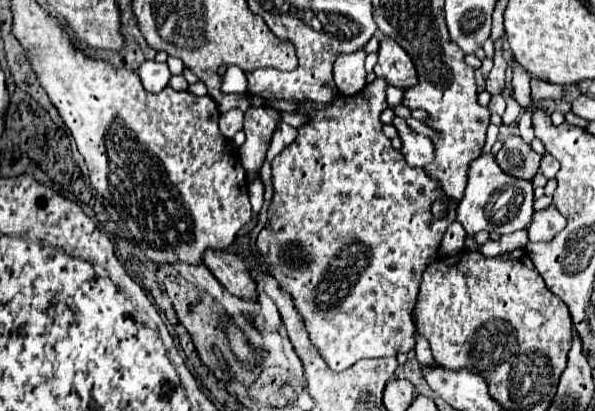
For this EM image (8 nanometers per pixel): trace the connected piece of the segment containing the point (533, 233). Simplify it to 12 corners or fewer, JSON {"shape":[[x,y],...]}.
{"shape":[[554,204],[534,212],[530,242],[548,242],[566,218]]}

